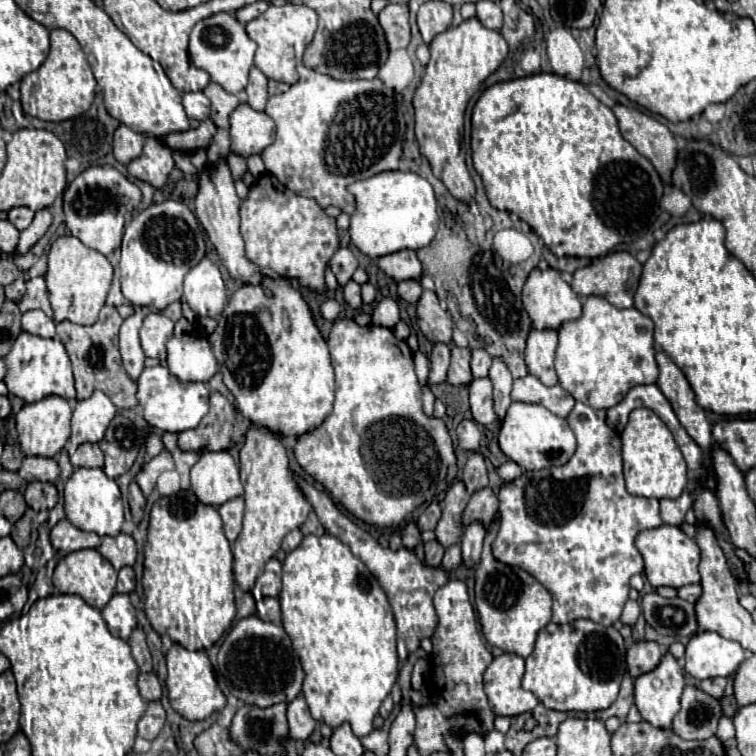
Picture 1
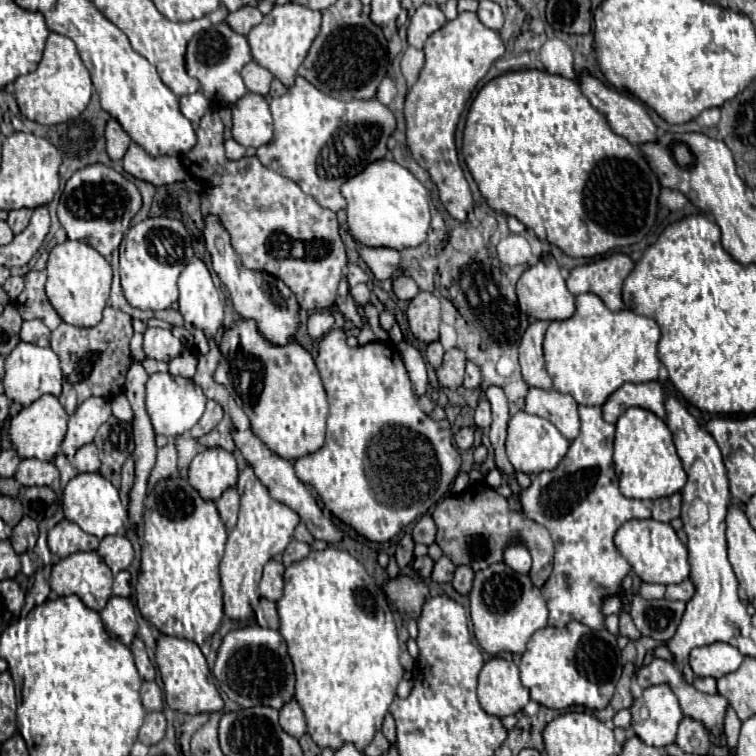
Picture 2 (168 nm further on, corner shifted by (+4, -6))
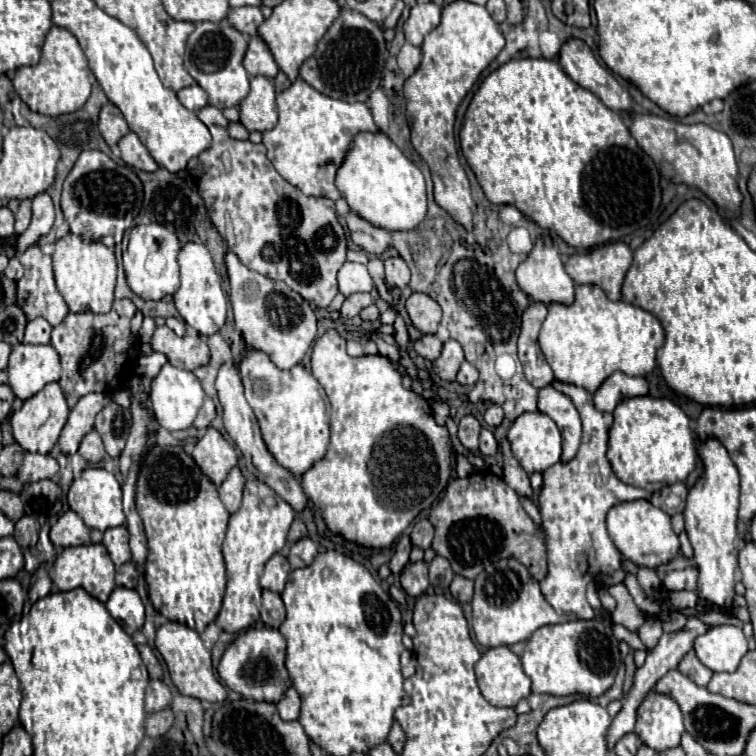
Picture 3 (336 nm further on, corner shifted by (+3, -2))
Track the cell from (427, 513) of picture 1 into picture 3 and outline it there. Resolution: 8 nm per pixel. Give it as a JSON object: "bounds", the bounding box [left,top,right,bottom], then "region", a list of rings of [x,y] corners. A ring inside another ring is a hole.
{"bounds":[410,518,434,550],"region":[[[426,518],[418,520],[418,522],[414,524],[412,532],[410,532],[410,538],[412,538],[412,544],[414,544],[414,546],[418,546],[418,548],[422,548],[422,550],[430,548],[432,538],[434,538],[434,526],[430,524],[430,520],[426,520]]]}

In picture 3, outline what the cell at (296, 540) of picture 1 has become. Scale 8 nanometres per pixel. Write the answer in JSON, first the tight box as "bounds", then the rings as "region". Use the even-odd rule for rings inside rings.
{"bounds":[288,536,318,568],"region":[[[306,536],[306,538],[300,538],[298,542],[292,544],[290,554],[288,554],[288,562],[292,568],[302,568],[304,564],[312,564],[316,554],[318,554],[316,542]]]}

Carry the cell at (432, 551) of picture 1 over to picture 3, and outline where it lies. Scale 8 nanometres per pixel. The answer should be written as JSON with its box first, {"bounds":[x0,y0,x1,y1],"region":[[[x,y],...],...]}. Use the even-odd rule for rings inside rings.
{"bounds":[400,560,428,596],"region":[[[424,560],[408,564],[402,570],[400,584],[408,596],[420,596],[422,592],[426,592],[426,588],[428,588],[428,564]]]}

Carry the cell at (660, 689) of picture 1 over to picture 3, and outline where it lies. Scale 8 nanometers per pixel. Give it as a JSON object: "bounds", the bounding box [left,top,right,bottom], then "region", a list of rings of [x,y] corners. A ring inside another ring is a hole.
{"bounds":[636,692,684,750],"region":[[[648,692],[638,708],[636,728],[638,738],[652,750],[668,750],[680,744],[684,732],[680,706],[660,692]]]}

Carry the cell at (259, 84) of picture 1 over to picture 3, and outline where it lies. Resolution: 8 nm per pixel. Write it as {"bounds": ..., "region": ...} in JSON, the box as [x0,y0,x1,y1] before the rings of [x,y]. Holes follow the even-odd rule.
{"bounds":[244,36,278,78],"region":[[[252,36],[250,44],[248,44],[248,52],[244,56],[244,68],[250,76],[266,76],[266,78],[274,78],[278,74],[278,64],[274,62],[270,50],[266,48],[266,44],[262,42],[262,38]]]}

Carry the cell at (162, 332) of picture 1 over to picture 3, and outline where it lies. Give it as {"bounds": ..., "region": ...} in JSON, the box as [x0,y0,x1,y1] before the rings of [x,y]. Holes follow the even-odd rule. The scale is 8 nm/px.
{"bounds":[150,326,210,370],"region":[[[160,326],[154,330],[150,344],[154,352],[162,352],[172,366],[182,370],[194,370],[206,364],[210,358],[208,346],[200,340],[200,334],[194,330],[188,330],[188,334],[180,338],[168,326]]]}

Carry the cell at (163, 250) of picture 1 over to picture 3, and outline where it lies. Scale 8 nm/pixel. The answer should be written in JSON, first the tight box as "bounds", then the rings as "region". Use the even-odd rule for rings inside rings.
{"bounds":[124,224,180,300],"region":[[[162,224],[134,226],[130,230],[130,242],[124,252],[124,272],[130,290],[144,300],[162,300],[164,296],[172,296],[178,290],[178,254],[180,240],[174,232],[170,232]]]}

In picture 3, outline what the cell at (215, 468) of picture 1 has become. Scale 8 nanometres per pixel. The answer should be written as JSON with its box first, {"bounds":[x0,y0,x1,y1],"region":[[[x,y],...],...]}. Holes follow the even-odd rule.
{"bounds":[192,428,238,488],"region":[[[208,428],[198,440],[192,452],[194,462],[200,466],[204,476],[218,488],[228,472],[236,466],[238,454],[234,446],[214,428]]]}

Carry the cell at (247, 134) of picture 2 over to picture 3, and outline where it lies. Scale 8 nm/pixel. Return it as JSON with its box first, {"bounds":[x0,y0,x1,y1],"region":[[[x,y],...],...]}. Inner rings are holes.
{"bounds":[240,76,278,132],"region":[[[264,76],[250,78],[250,92],[240,102],[240,122],[248,132],[272,130],[278,122],[274,84]]]}

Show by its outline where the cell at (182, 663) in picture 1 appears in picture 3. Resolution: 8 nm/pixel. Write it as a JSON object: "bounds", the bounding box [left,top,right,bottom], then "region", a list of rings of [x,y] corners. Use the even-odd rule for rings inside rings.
{"bounds":[156,622,226,702],"region":[[[166,622],[156,632],[156,648],[162,654],[162,658],[168,666],[172,684],[178,688],[180,694],[192,696],[198,700],[208,700],[208,702],[224,702],[226,700],[226,688],[214,676],[210,650],[202,644],[198,632],[190,630],[188,626],[176,624],[176,622]]]}

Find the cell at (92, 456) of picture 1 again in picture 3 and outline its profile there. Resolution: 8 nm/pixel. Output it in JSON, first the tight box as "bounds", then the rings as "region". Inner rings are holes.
{"bounds":[78,430,106,464],"region":[[[92,430],[88,436],[84,436],[84,440],[80,442],[80,448],[78,448],[78,454],[88,460],[90,464],[98,464],[104,460],[106,456],[106,450],[104,450],[104,444],[98,436],[96,430]]]}

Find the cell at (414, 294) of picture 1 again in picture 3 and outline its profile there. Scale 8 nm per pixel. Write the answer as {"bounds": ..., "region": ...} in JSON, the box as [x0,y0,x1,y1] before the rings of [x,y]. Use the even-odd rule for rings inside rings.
{"bounds":[384,256,410,288],"region":[[[400,256],[398,258],[388,258],[384,262],[384,266],[386,266],[386,282],[390,286],[396,286],[396,288],[406,288],[408,286],[410,270]]]}

